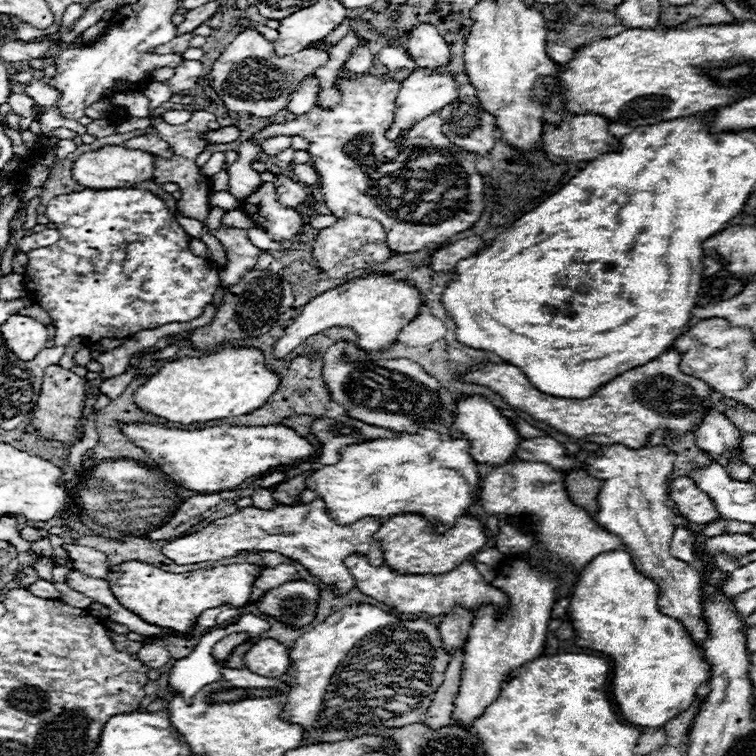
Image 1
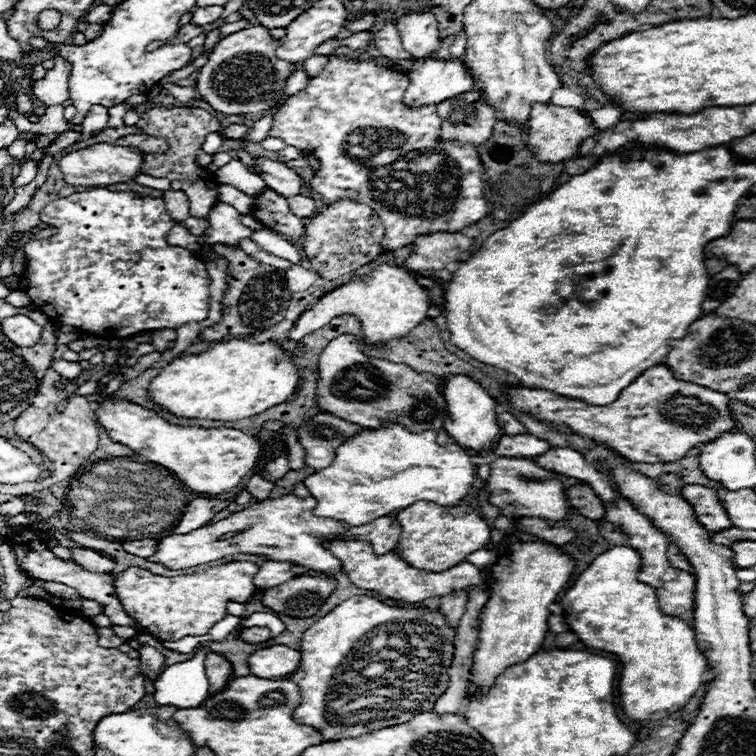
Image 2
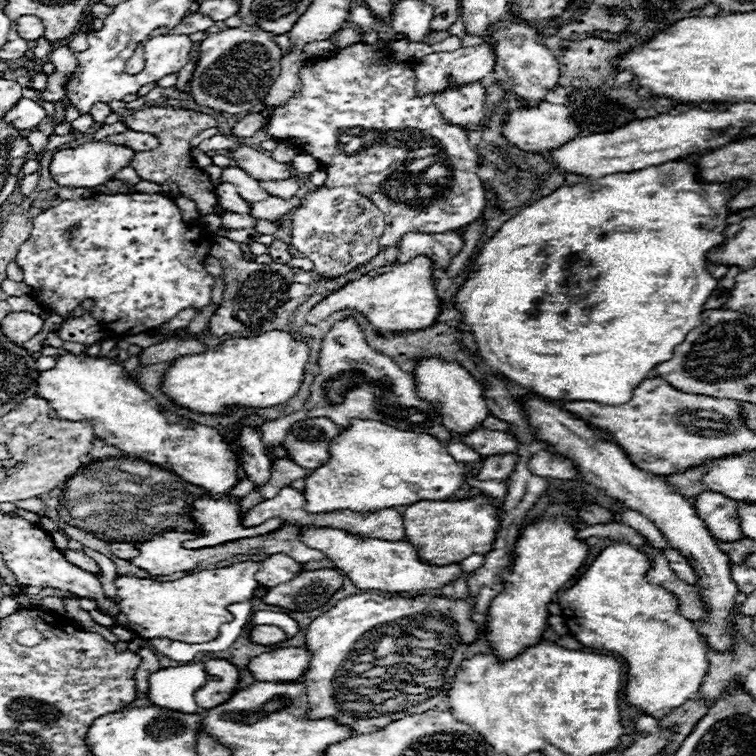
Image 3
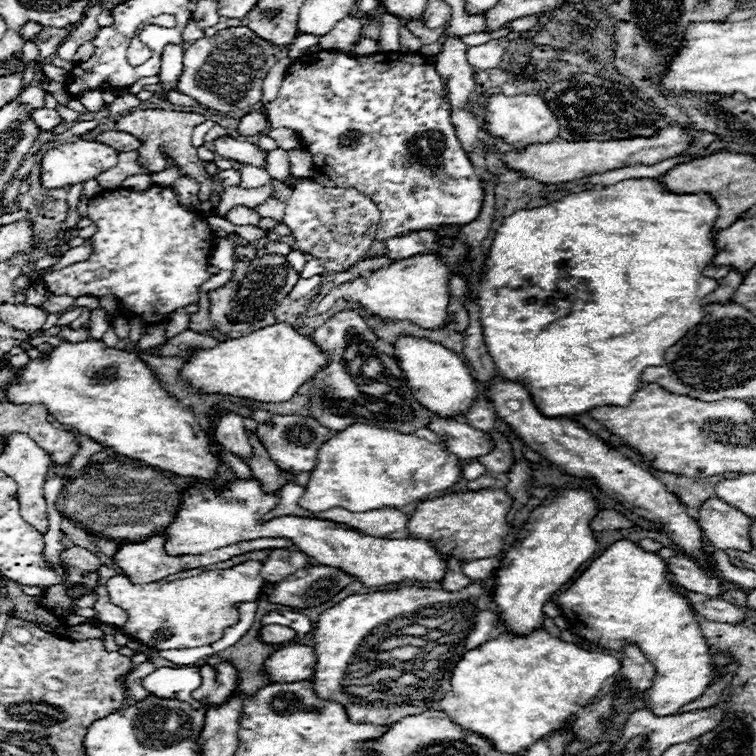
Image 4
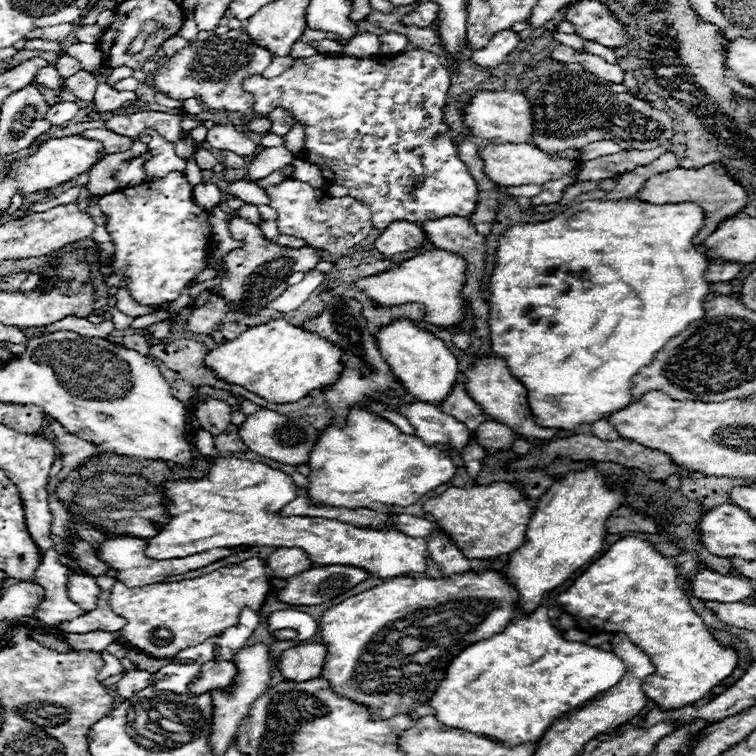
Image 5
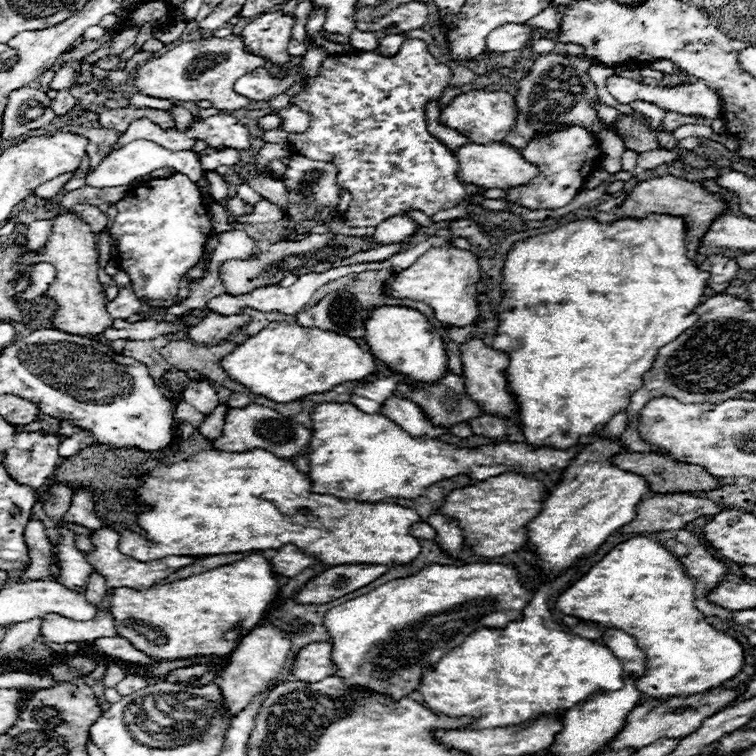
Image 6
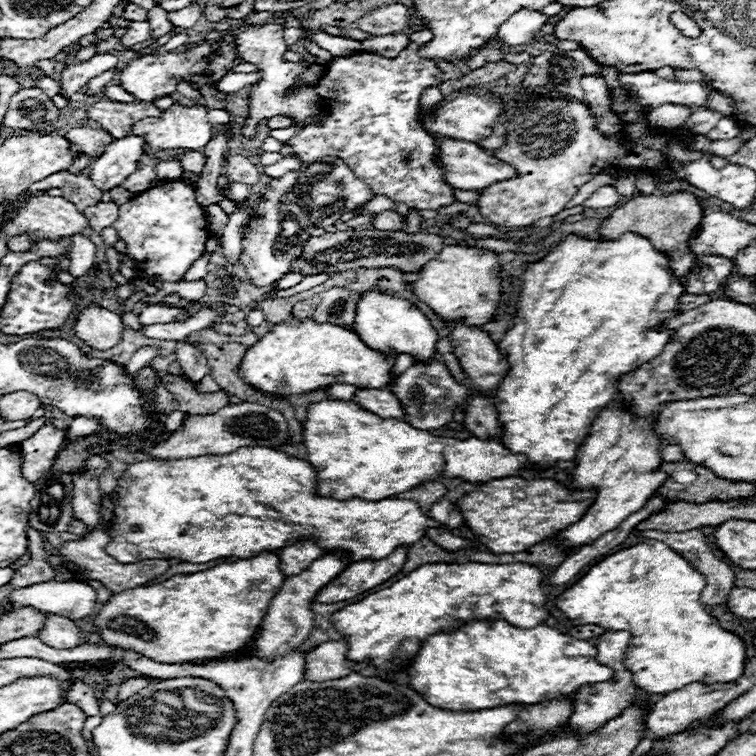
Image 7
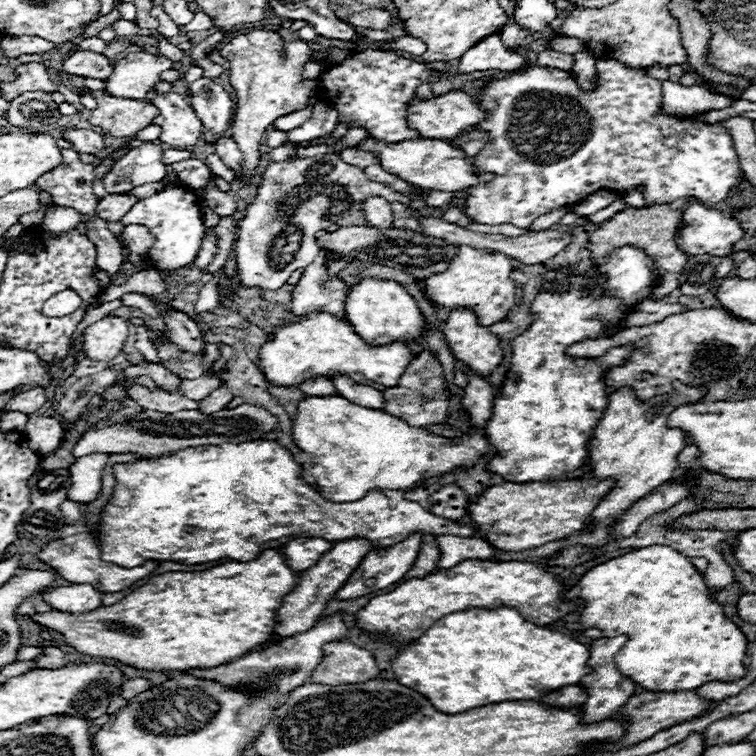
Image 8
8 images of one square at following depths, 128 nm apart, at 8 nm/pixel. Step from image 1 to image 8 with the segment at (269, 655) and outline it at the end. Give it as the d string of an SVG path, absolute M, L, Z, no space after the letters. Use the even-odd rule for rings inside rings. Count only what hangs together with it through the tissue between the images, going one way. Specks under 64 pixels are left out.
M350 642L324 644L324 656L318 668L312 672L312 682L318 684L356 684L378 676L374 656Z

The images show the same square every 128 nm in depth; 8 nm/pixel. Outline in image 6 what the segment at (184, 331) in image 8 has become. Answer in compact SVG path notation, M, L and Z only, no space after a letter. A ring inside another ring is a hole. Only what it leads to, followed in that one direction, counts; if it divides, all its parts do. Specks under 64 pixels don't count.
M200 378L196 386L188 386L184 390L184 402L194 406L200 414L208 416L220 404L220 398L218 398L216 390L208 384L208 380Z

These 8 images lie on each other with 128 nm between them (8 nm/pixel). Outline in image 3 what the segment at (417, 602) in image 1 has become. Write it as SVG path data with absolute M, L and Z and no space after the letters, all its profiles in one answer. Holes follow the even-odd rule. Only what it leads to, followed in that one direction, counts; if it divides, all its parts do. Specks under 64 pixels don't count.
M308 528L302 534L302 542L310 548L324 552L336 568L340 568L356 588L364 590L382 590L382 592L408 592L408 594L422 594L422 590L444 588L446 584L458 580L462 576L460 564L448 566L430 566L418 560L416 548L402 540L402 542L386 542L376 538L362 538L334 528Z

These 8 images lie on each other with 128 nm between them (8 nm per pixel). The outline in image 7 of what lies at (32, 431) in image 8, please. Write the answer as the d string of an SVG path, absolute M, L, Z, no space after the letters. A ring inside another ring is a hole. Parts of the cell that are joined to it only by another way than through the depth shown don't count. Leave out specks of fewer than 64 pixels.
M52 424L42 426L34 436L20 442L22 448L22 476L30 482L36 482L44 478L58 456L58 452L64 448L66 434L56 430Z

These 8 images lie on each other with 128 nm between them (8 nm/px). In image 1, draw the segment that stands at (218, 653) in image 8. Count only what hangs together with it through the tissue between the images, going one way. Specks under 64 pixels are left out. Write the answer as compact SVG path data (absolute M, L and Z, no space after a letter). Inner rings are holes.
M130 560L122 562L110 568L106 580L110 584L110 590L118 598L118 602L138 614L142 620L170 628L178 634L192 632L196 628L196 620L202 616L204 610L216 608L216 606L232 606L242 608L250 602L252 582L256 580L258 572L262 568L254 564L228 564L228 566L214 566L210 570L194 570L184 574L172 574L158 566Z

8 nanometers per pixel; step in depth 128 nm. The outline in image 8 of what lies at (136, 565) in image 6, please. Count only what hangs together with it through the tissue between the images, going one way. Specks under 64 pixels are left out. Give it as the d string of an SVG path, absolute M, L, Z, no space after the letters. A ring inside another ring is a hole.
M82 532L82 534L60 538L60 540L52 540L42 548L38 558L42 562L46 562L48 566L52 566L58 574L62 574L72 584L92 584L100 592L122 592L128 586L132 586L136 580L146 578L158 566L156 562L144 562L142 566L136 566L136 568L122 568L118 564L104 562L100 558L98 538L94 538L90 532Z

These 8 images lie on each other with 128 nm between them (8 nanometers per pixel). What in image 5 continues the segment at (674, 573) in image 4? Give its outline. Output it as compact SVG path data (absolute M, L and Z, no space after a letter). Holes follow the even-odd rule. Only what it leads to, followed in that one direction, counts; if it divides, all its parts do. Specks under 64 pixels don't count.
M702 568L692 578L692 594L700 600L716 602L742 602L754 594L750 580L738 576L722 576L708 568Z

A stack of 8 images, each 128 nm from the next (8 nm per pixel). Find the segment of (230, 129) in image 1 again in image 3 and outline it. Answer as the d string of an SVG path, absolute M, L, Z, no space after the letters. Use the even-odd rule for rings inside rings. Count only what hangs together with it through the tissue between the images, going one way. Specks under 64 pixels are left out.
M248 114L232 128L232 134L238 138L248 138L248 136L256 134L258 130L262 130L266 126L266 122L268 122L266 114Z

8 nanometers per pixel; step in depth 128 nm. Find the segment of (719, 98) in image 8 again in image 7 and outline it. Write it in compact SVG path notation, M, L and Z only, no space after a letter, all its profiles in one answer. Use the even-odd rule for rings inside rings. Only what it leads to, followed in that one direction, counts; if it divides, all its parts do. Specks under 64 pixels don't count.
M720 92L712 96L712 100L710 100L710 108L718 110L718 112L724 114L724 116L732 116L732 114L730 114L730 112L732 112L732 102L730 102L726 96L722 96ZM664 104L650 112L650 124L656 128L678 128L684 126L686 118L690 116L690 108L684 106L674 106L674 104Z

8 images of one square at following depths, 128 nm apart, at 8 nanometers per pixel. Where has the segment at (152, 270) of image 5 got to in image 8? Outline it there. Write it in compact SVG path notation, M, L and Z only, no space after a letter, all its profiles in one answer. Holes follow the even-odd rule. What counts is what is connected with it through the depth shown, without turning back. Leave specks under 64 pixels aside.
M170 186L150 198L138 200L138 204L134 204L134 208L130 208L130 212L126 212L126 216L122 216L120 224L122 226L140 224L140 226L148 228L148 232L156 238L154 246L150 248L150 258L154 260L154 266L160 272L172 272L172 270L192 264L194 258L198 256L200 242L202 242L202 236L206 230L206 226L202 222L198 198L186 186Z

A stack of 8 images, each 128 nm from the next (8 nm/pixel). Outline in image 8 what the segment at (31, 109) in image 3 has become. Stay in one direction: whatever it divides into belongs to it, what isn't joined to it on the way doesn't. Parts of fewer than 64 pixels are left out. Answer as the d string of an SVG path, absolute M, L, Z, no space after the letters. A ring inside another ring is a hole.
M86 50L74 52L62 64L62 72L68 78L100 78L100 80L106 80L106 78L110 78L112 68L114 68L114 62L110 58L106 58L104 54L94 54L94 52L86 52Z

